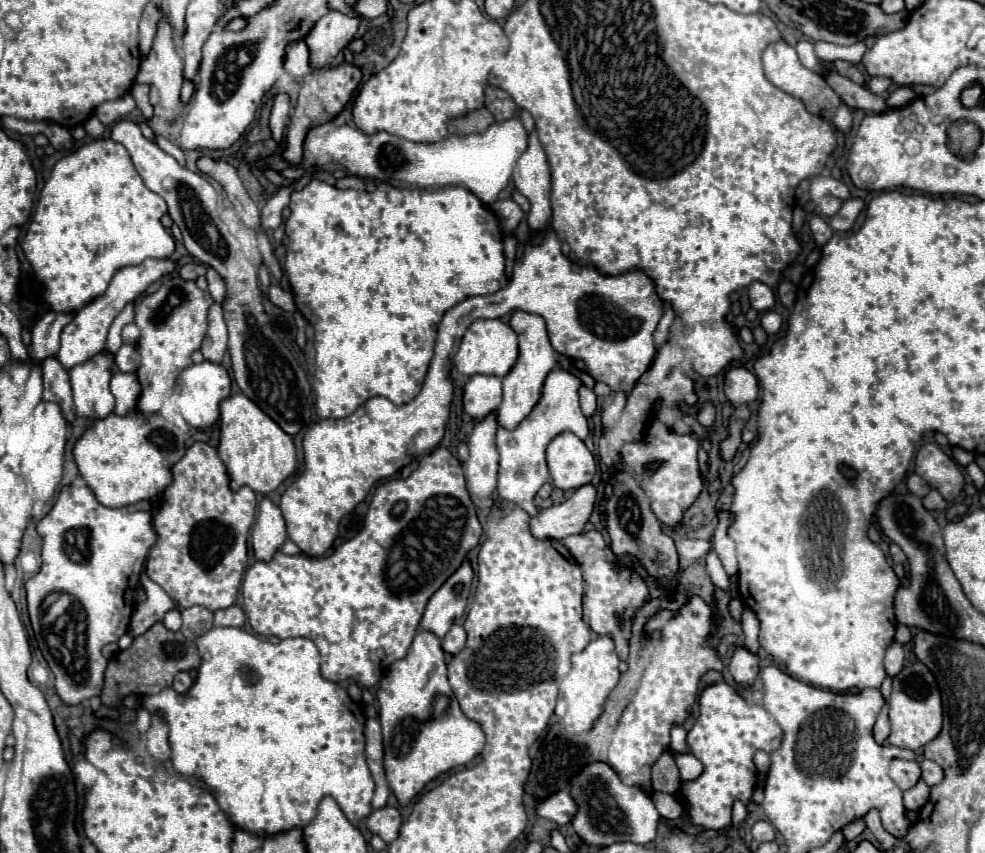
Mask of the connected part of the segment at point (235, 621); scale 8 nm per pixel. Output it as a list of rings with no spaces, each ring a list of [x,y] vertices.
[[[231,606],[225,610],[215,612],[215,626],[231,626],[231,628],[243,628],[245,614],[239,606]]]

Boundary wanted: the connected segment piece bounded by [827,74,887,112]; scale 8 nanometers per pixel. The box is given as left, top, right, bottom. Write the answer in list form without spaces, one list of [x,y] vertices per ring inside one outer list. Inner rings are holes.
[[[831,74],[831,76],[827,76],[827,84],[851,108],[861,108],[861,110],[867,110],[867,112],[885,112],[887,110],[887,102],[885,102],[883,96],[869,92],[867,88],[855,84],[853,80],[849,80],[845,76]]]

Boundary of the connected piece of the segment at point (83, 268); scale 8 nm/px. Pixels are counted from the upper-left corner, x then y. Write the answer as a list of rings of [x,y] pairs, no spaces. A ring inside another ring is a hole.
[[[93,140],[59,160],[39,194],[33,220],[21,242],[39,284],[39,302],[49,304],[55,312],[79,312],[107,290],[117,270],[137,266],[147,258],[171,256],[175,240],[159,222],[163,214],[167,214],[165,200],[143,184],[125,146],[109,140]]]

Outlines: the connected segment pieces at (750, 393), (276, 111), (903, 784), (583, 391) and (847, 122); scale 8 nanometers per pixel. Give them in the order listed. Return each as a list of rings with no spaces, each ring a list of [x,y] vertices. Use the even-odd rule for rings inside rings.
[[[731,368],[725,374],[725,396],[733,408],[757,400],[759,384],[755,374],[751,374],[747,368]]]
[[[287,94],[275,96],[275,104],[273,104],[273,110],[271,110],[271,122],[269,122],[269,126],[271,126],[271,132],[273,132],[273,140],[277,144],[283,144],[283,128],[287,124],[289,112],[291,112],[289,96]]]
[[[893,760],[889,766],[889,776],[901,790],[909,790],[911,786],[915,786],[915,782],[919,782],[921,768],[917,762]]]
[[[581,384],[581,388],[579,388],[579,404],[581,404],[581,410],[587,418],[593,416],[595,410],[597,410],[597,396],[585,384]]]
[[[841,104],[839,110],[835,112],[835,116],[833,116],[833,126],[835,126],[839,132],[849,132],[849,130],[851,130],[851,126],[853,126],[853,116],[851,116],[851,110],[849,110],[845,104]]]

